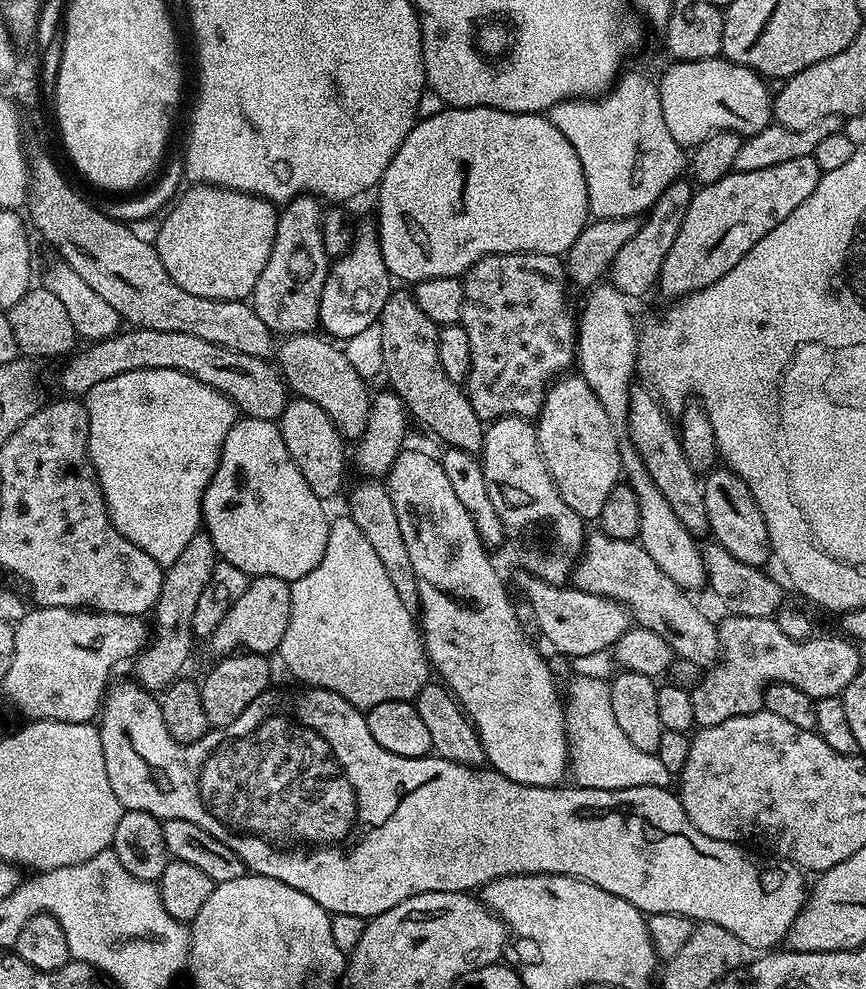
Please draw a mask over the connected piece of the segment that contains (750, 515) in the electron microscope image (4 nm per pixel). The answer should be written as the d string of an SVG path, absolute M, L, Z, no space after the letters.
M717 466L703 477L704 501L706 502L706 518L708 531L715 543L721 544L738 562L746 562L746 566L764 568L767 560L773 559L770 546L770 534L766 534L766 518L762 518L762 510L758 510L758 502L754 502L754 494L750 494L750 486L731 472L727 466Z

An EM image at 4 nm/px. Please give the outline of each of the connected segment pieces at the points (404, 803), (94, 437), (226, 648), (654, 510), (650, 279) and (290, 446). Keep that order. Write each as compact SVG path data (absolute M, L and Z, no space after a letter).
M135 682L129 684L113 683L107 689L98 716L98 727L102 738L102 754L106 758L106 774L110 778L110 790L118 798L121 809L142 810L146 814L154 814L159 820L185 820L194 822L194 826L202 826L206 834L214 834L218 842L226 842L238 858L242 858L245 869L249 873L278 878L278 882L286 882L286 886L294 886L294 890L302 890L302 894L310 894L318 906L322 906L329 914L354 914L371 918L398 906L406 898L414 898L423 892L467 892L483 889L485 884L494 882L503 876L525 876L526 874L562 874L582 878L602 890L610 890L610 894L618 894L618 898L626 898L639 912L655 914L682 914L694 922L722 926L722 930L730 930L734 938L738 938L745 949L772 950L776 944L787 937L794 918L804 907L806 899L805 873L789 860L777 858L771 854L761 854L747 847L731 844L718 838L710 838L710 834L702 834L694 822L686 814L680 804L680 797L667 787L630 786L629 789L588 789L577 786L522 786L522 782L510 782L502 774L492 771L491 767L467 768L458 762L443 760L442 757L429 754L418 758L406 758L398 754L390 754L390 750L382 750L378 742L374 742L374 734L370 734L368 717L361 709L355 708L346 698L339 696L328 688L311 686L292 686L296 688L273 687L267 692L258 694L234 722L221 728L212 728L202 738L189 744L180 744L166 730L166 722L162 722L162 710L159 699L146 688Z
M159 368L158 370L130 370L126 374L106 378L106 382L98 382L98 386L94 386L86 393L83 406L88 412L88 456L92 460L96 477L100 483L100 493L104 496L114 526L130 542L134 542L134 546L146 550L146 554L150 554L150 558L154 558L154 562L158 562L161 568L169 568L180 557L183 548L190 543L190 538L194 538L194 534L201 531L200 507L202 506L202 498L220 461L220 451L226 442L226 434L230 434L230 430L238 419L236 405L231 400L227 400L218 390L198 382L190 374Z
M257 576L249 583L246 594L230 606L226 618L218 622L218 630L210 637L210 644L217 657L227 656L237 650L272 654L279 649L282 634L286 634L286 626L290 626L290 598L292 585L282 578L273 576Z
M631 442L621 443L620 467L623 479L638 496L638 514L640 515L638 542L644 547L646 554L650 554L650 558L658 562L658 570L674 578L674 582L678 582L680 588L693 590L692 588L701 587L703 589L706 584L704 557L697 537L688 532L686 526L682 526L682 522L678 522L678 514L670 510L670 502L662 498L662 490L654 486L654 478L650 478L650 474L646 472L646 466Z
M687 179L675 180L657 198L655 204L647 209L638 234L634 234L634 238L630 238L630 242L626 242L626 246L622 246L622 250L618 250L618 254L612 260L610 282L619 292L629 298L635 298L646 295L651 288L653 291L660 279L662 262L666 262L666 254L670 254L670 246L674 246L674 238L678 238L678 230L692 201L693 191L693 185Z
M292 398L282 410L278 423L282 442L286 442L286 450L290 450L290 458L294 458L298 470L302 470L302 478L306 478L310 490L314 490L318 499L331 501L331 496L338 495L344 484L346 441L334 426L330 414L326 414L326 410L314 402Z

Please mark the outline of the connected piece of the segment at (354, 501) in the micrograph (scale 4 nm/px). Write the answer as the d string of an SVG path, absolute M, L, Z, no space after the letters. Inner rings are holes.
M360 478L360 481L352 488L348 496L347 515L352 517L354 526L366 534L366 542L374 546L374 554L378 554L386 575L398 590L398 598L402 598L402 606L412 617L419 617L420 595L418 594L418 578L414 574L414 565L410 563L410 554L406 547L406 541L402 539L402 529L398 527L398 514L394 514L394 502L390 502L390 494L387 487L376 478Z

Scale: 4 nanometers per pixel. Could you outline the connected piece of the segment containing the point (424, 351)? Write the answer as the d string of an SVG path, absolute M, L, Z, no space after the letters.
M393 290L386 298L378 321L382 330L383 375L388 376L387 387L400 393L409 417L425 424L449 448L479 454L484 449L485 421L474 414L467 391L450 382L442 362L438 362L438 334L440 328L418 306L411 291Z

